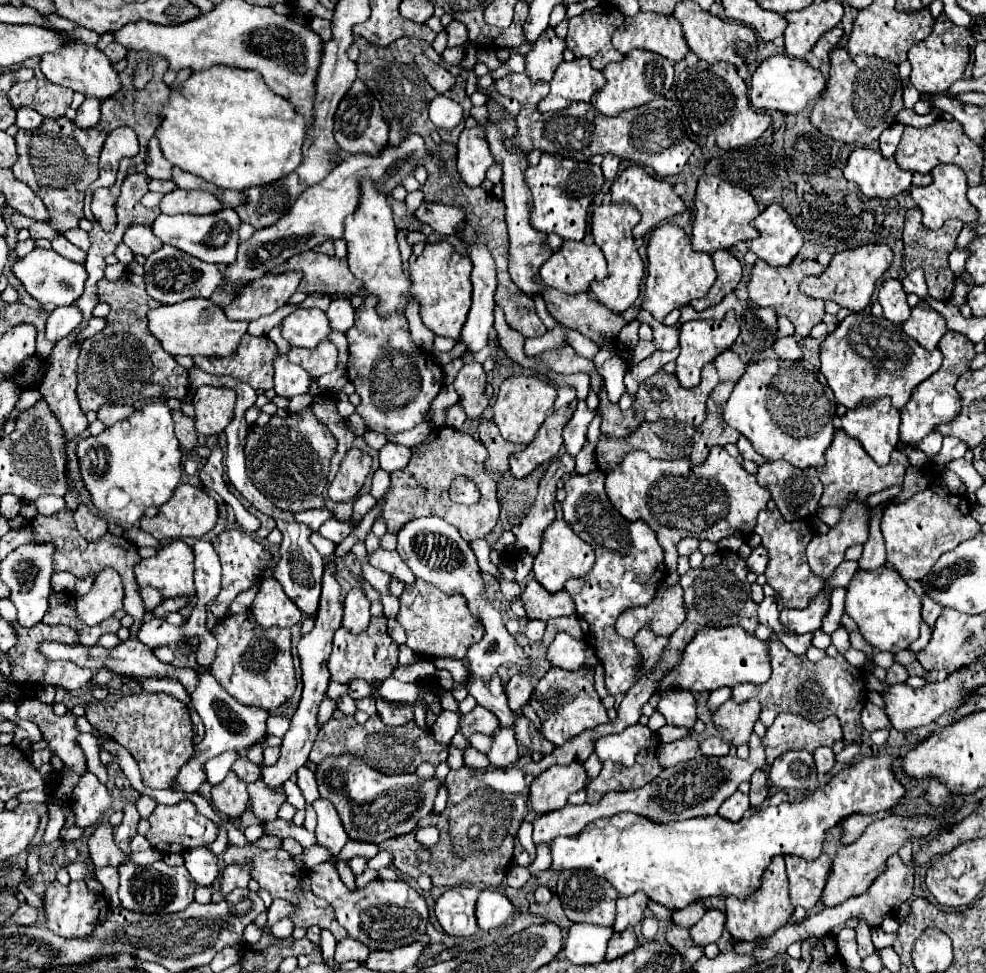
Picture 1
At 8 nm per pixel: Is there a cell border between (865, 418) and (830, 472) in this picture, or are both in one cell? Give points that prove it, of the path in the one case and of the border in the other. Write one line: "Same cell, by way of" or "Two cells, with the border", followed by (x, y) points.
Two cells, with the border (842, 429), (848, 436), (856, 438), (864, 447), (864, 450), (874, 459), (874, 462), (878, 466), (882, 466)

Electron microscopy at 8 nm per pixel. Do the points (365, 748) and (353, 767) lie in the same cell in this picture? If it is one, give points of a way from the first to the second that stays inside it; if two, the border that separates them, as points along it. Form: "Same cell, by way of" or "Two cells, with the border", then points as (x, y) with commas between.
Two cells, with the border (318, 765), (329, 757), (352, 754), (352, 756), (362, 758), (368, 766), (371, 766), (374, 770), (379, 770), (382, 774), (415, 773)

